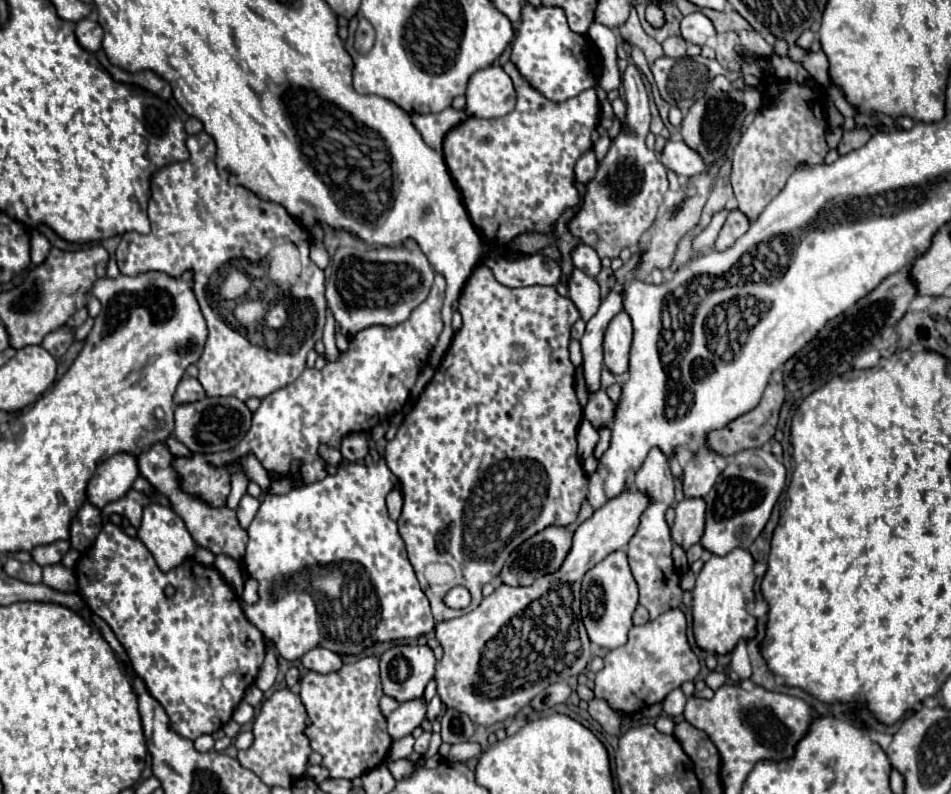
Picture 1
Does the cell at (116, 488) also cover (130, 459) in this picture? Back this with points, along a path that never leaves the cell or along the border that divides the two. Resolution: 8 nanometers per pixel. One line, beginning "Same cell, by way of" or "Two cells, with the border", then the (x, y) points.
Same cell, by way of (125, 475)

